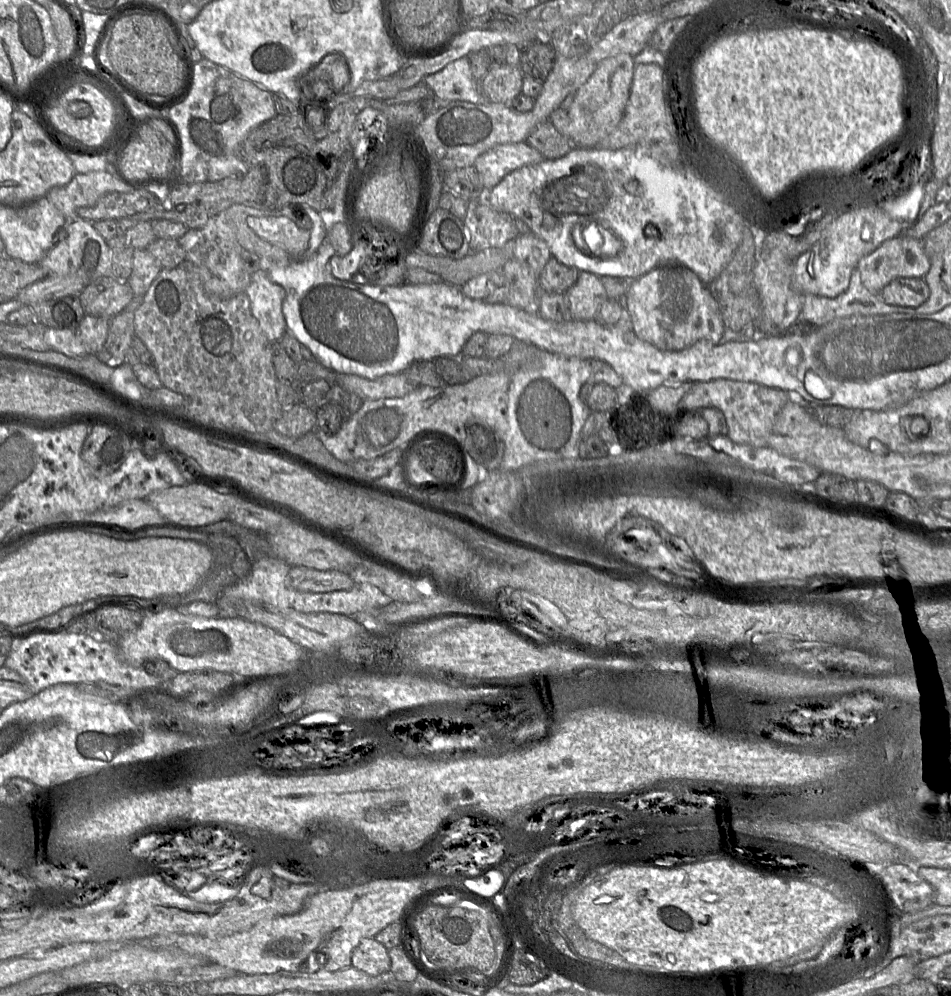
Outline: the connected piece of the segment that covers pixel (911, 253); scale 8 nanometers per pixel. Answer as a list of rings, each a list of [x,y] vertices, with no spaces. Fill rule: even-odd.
[[[896,236],[883,242],[870,254],[864,256],[857,269],[864,287],[875,296],[879,296],[883,288],[897,278],[924,278],[930,268],[923,240],[909,236]]]

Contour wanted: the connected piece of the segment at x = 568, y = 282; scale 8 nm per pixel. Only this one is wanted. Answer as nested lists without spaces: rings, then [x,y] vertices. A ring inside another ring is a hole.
[[[551,257],[538,277],[540,291],[564,294],[576,282],[579,271]]]

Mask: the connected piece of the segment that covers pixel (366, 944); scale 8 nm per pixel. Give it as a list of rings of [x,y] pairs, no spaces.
[[[363,938],[352,952],[351,966],[372,976],[388,973],[391,968],[388,949],[374,938]]]

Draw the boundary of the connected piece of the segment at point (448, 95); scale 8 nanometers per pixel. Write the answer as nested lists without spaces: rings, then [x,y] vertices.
[[[467,56],[428,75],[423,83],[429,87],[433,95],[446,101],[463,101],[474,104],[489,102],[485,94],[480,93],[477,89]]]

